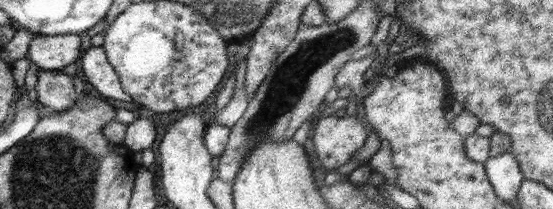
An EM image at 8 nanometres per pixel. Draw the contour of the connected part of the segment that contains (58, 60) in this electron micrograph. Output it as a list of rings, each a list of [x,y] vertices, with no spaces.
[[[78,35],[36,36],[28,50],[29,57],[40,70],[62,70],[80,57],[82,43]]]

